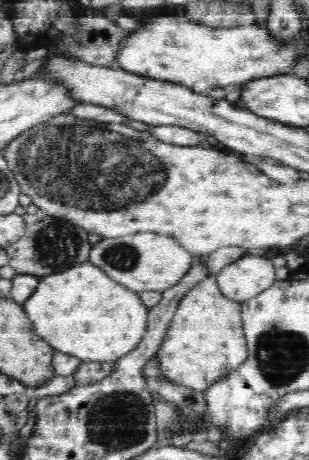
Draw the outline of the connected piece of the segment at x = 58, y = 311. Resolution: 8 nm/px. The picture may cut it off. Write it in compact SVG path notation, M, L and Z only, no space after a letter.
M92 262L80 263L72 266L72 270L40 277L38 289L24 303L24 308L34 323L36 334L48 341L56 351L96 362L114 362L134 350L146 332L149 314L149 308L144 305L139 292L108 278L106 272Z

